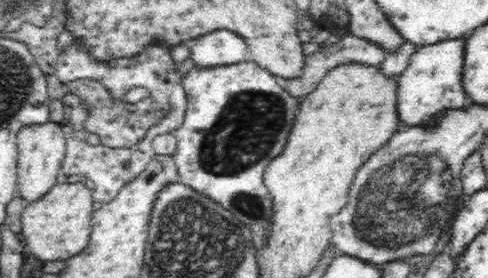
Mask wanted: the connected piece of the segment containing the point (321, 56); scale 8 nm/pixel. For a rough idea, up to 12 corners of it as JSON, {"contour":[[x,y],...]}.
{"contour":[[349,34],[305,55],[303,74],[282,81],[292,97],[316,89],[344,63],[379,66],[388,54]]}

